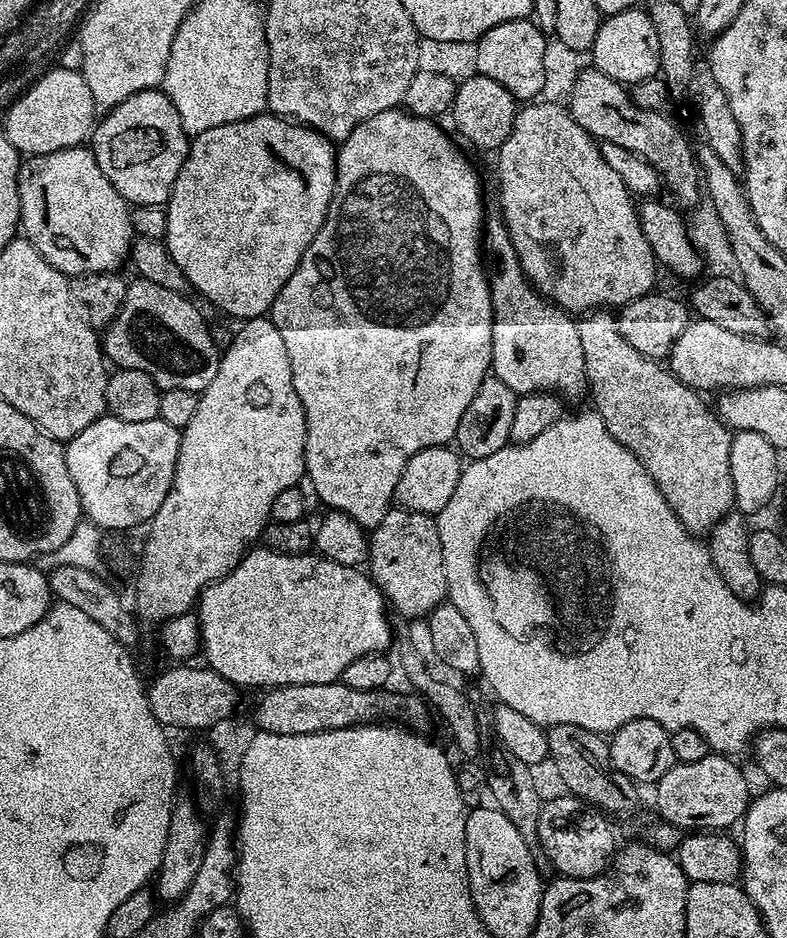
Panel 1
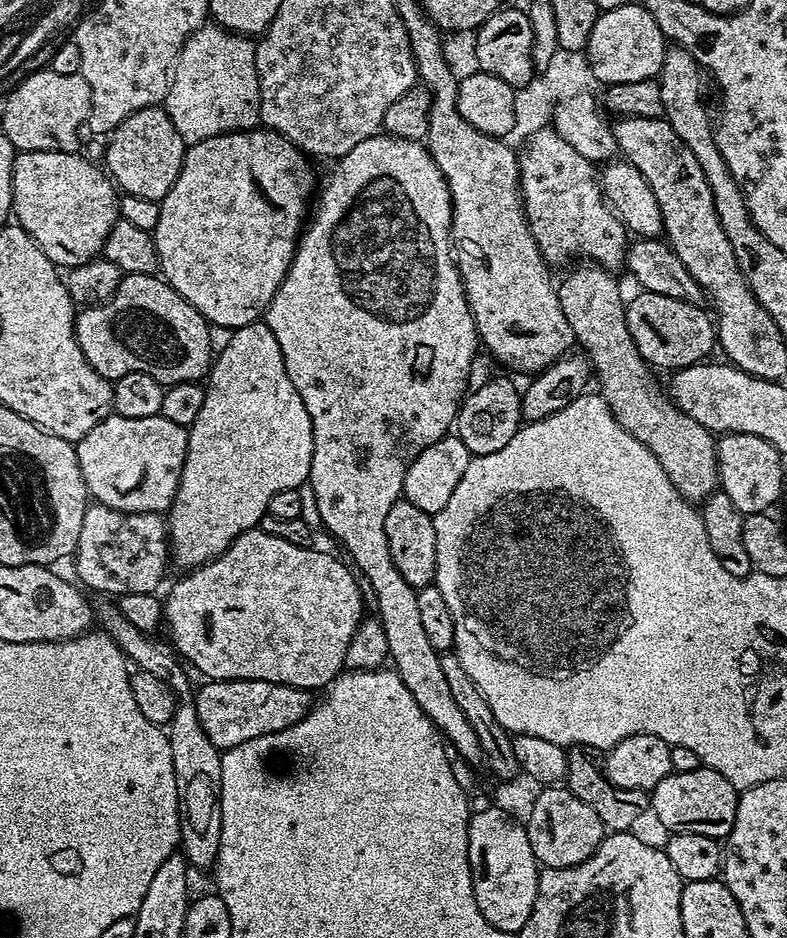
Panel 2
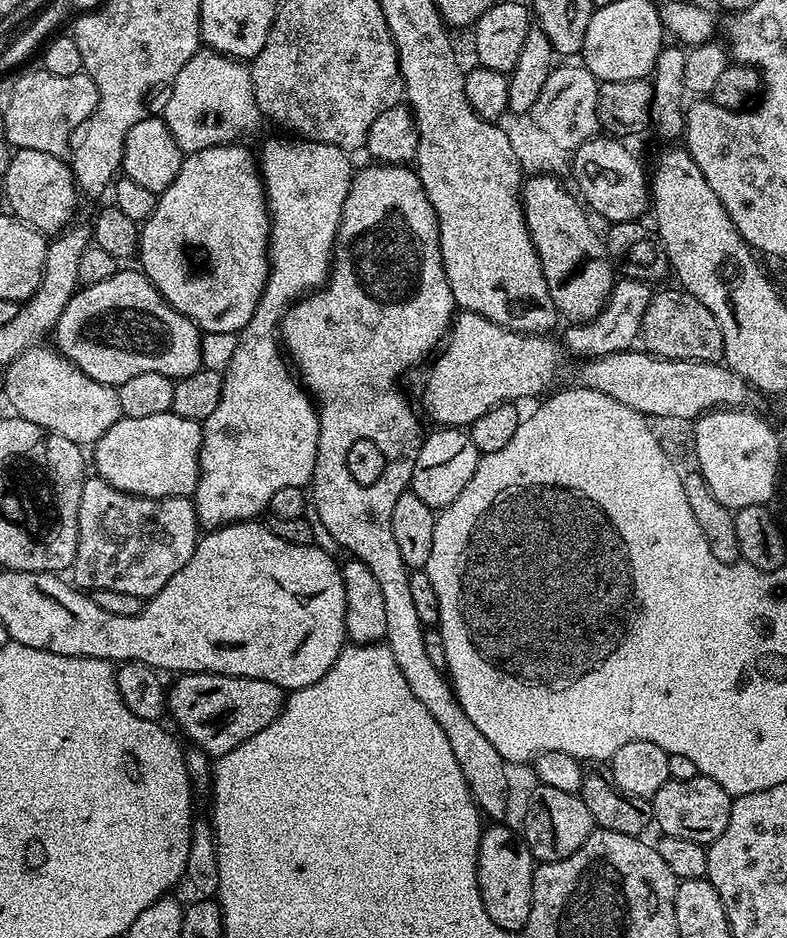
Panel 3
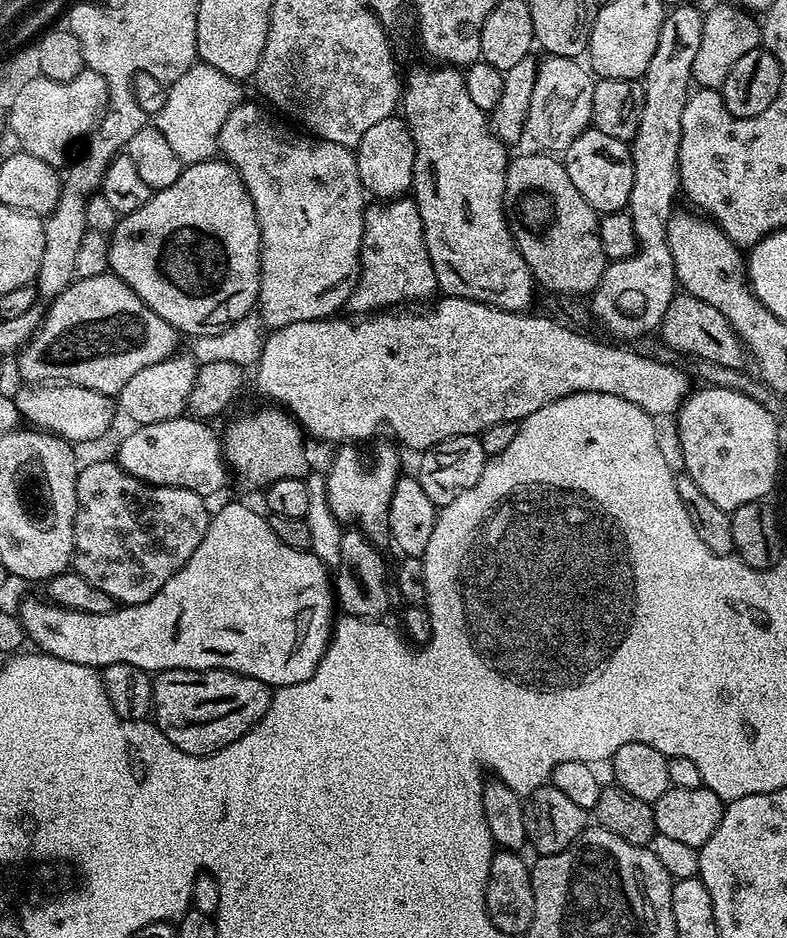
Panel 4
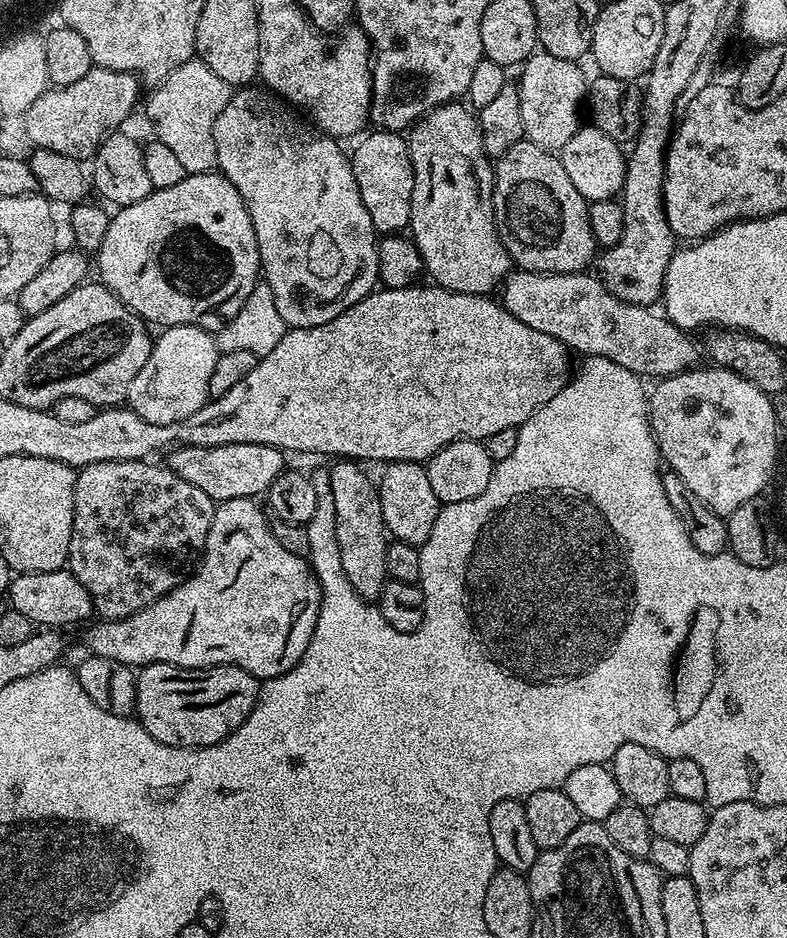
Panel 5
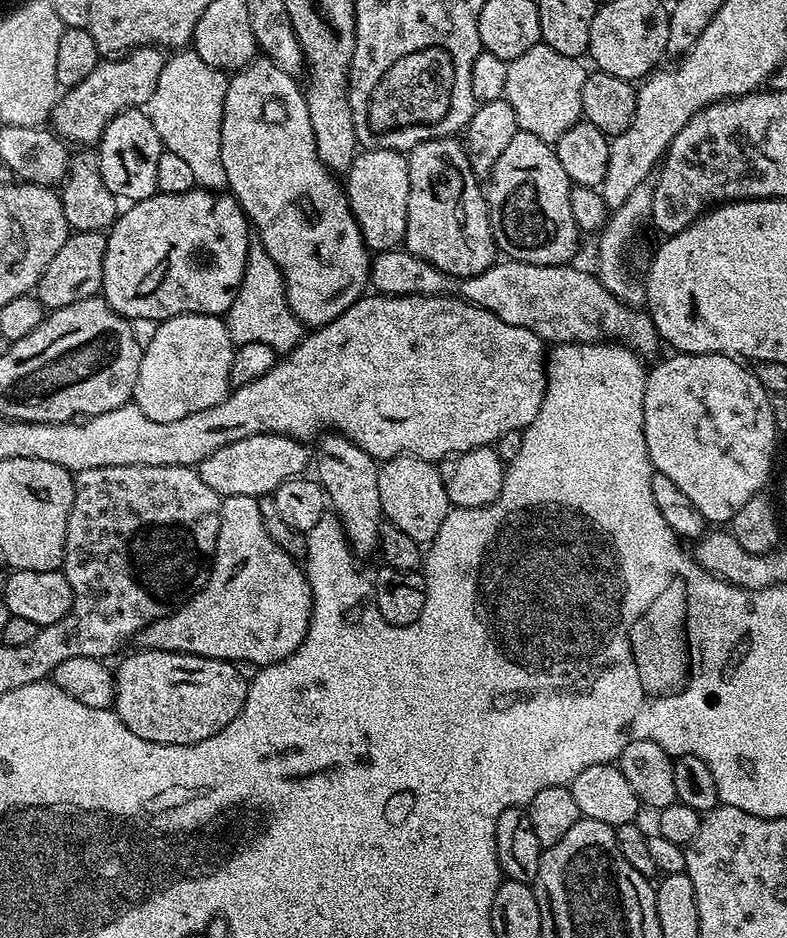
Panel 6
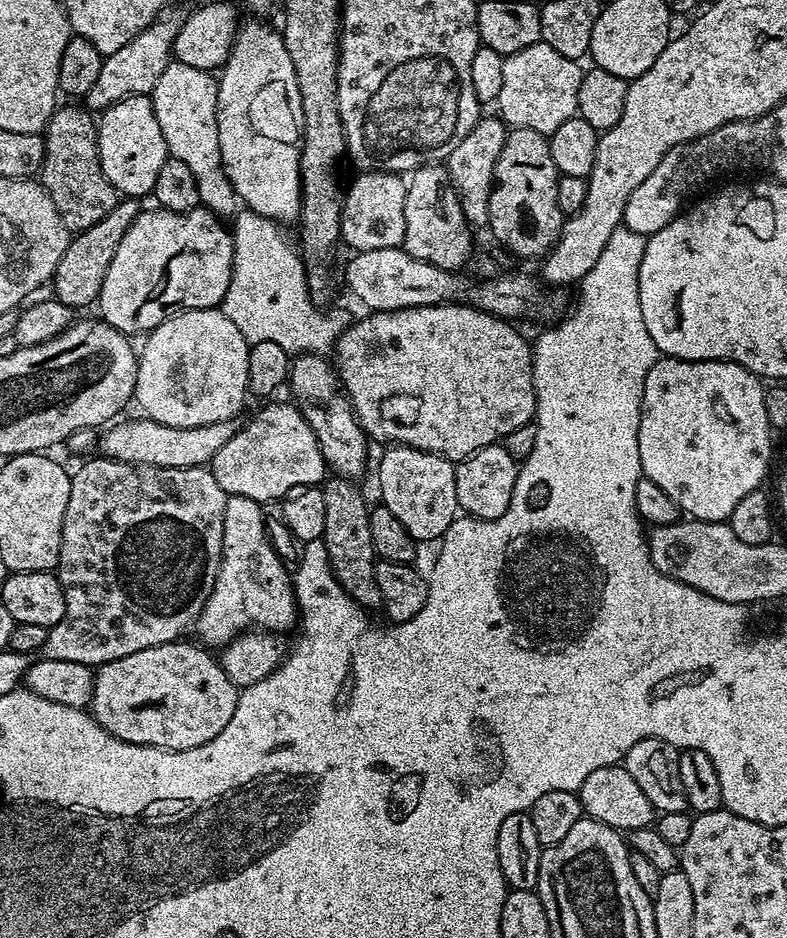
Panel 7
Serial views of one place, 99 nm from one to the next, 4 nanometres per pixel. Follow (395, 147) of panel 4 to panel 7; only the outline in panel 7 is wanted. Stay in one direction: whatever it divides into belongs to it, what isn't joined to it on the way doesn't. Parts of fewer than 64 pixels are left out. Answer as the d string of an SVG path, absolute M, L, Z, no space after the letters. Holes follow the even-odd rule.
M360 172L347 185L343 193L343 216L340 240L352 250L386 250L399 248L404 242L406 218L404 217L404 190L406 184L394 172Z

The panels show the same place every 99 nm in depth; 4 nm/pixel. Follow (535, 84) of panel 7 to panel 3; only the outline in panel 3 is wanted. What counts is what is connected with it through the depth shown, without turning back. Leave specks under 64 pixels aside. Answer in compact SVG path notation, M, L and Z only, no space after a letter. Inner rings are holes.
M583 66L577 68L553 67L550 78L546 78L546 86L542 86L542 94L538 94L538 102L534 102L530 116L535 128L546 134L546 137L563 145L569 154L575 152L587 140L601 131L596 107L598 106L598 90L600 84Z

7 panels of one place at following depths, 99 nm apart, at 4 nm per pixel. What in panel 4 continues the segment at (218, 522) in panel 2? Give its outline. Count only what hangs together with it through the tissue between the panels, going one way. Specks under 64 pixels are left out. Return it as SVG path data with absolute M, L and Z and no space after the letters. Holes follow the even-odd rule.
M241 102L230 110L226 122L222 122L222 130L218 137L218 152L228 163L233 164L254 202L254 210L260 227L260 294L258 297L258 317L265 329L281 328L290 322L299 320L322 320L332 318L341 307L347 305L352 297L352 291L360 277L360 251L362 250L362 234L364 233L364 210L366 207L366 193L360 175L358 174L358 162L353 149L343 148L341 144L335 144L329 140L319 139L311 134L305 134L295 127L289 126L283 119L277 118L267 107L259 108L256 104ZM264 406L257 412L240 416L222 432L224 459L231 471L248 484L267 486L282 478L304 478L309 475L308 452L304 449L306 433L293 417L279 406Z

